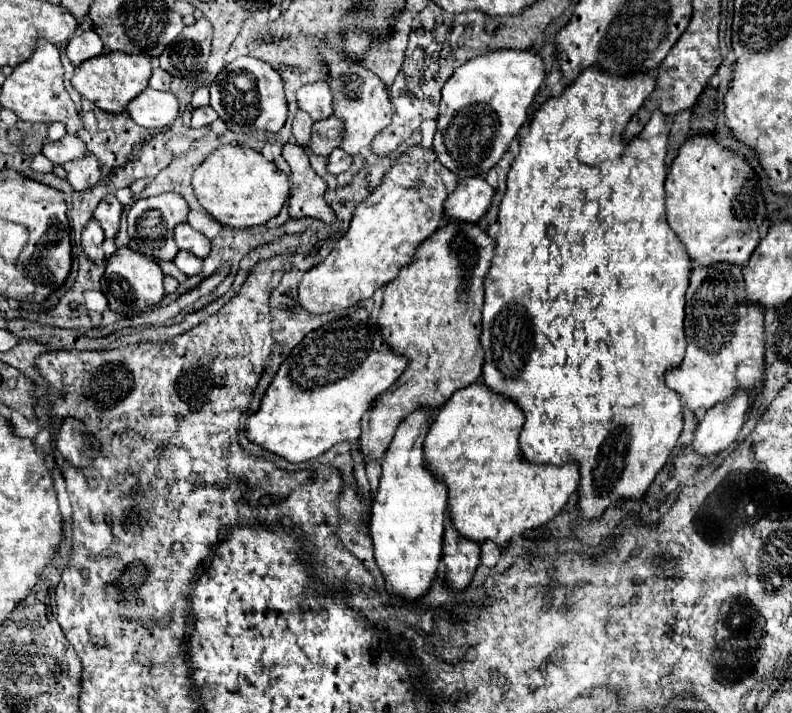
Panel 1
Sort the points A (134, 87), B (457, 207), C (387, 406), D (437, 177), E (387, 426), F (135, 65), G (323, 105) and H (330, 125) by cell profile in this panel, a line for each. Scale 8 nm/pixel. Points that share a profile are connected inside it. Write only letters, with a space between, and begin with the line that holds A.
A F
B
C E
D
G
H

